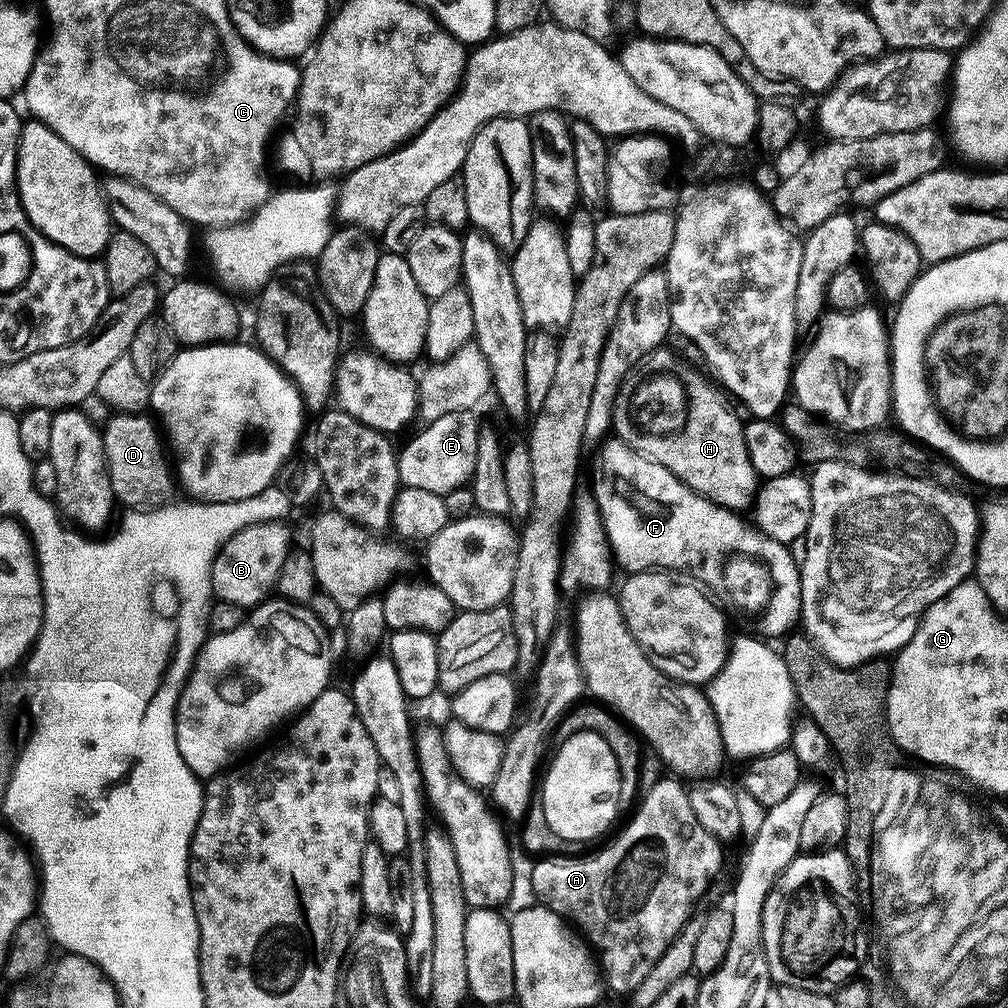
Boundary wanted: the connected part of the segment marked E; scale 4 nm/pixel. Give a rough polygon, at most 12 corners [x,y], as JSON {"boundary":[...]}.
{"boundary":[[471,411],[429,420],[404,449],[403,487],[443,496],[471,481]]}

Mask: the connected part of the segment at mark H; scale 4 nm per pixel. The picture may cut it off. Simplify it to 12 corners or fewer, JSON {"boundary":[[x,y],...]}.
{"boundary":[[731,407],[684,414],[622,439],[687,488],[729,510],[753,503],[758,477]]}

